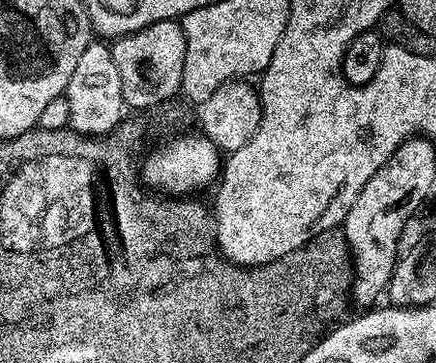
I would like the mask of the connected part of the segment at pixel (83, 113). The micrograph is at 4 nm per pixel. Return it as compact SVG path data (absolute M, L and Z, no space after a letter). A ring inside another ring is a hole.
M91 42L87 50L83 50L65 95L68 98L70 127L81 135L108 135L121 123L122 112L125 111L122 82L115 67L113 49L108 43Z

